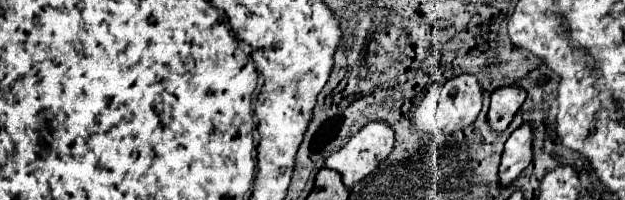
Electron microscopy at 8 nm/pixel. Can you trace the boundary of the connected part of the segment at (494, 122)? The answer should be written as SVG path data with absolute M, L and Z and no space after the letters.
M503 87L503 89L493 91L489 113L487 113L489 127L497 133L505 131L523 101L525 101L525 91L521 91L517 87L511 87L511 89Z

